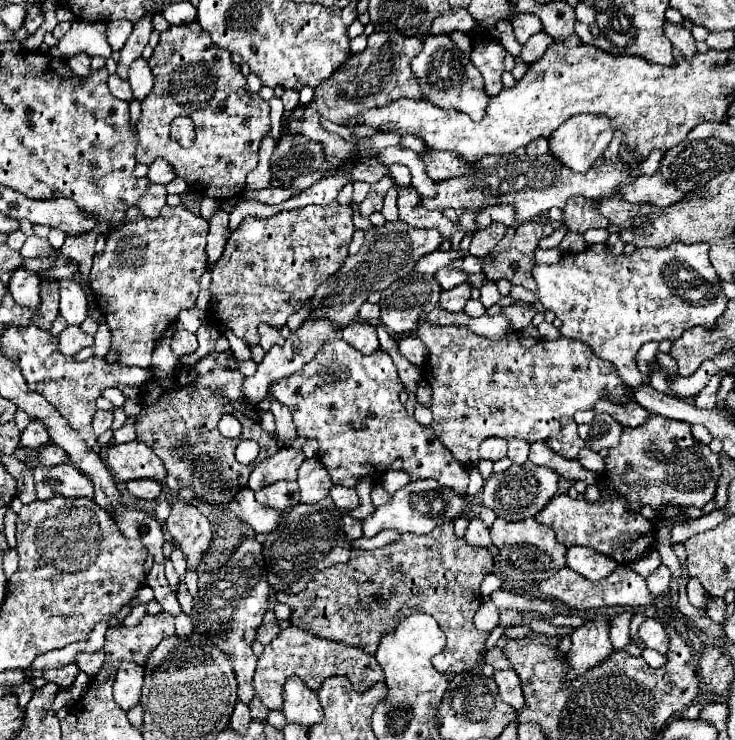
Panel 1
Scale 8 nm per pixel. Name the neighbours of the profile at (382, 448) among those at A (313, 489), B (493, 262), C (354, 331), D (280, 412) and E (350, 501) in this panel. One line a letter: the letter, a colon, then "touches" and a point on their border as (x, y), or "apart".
A: touches (325, 469)
B: apart
C: touches (356, 348)
D: touches (289, 411)
E: touches (344, 485)

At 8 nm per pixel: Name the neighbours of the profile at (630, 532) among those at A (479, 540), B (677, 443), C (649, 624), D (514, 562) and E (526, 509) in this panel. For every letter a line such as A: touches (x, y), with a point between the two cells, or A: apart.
A: apart
B: touches (625, 501)
C: apart
D: touches (552, 530)
E: touches (545, 506)

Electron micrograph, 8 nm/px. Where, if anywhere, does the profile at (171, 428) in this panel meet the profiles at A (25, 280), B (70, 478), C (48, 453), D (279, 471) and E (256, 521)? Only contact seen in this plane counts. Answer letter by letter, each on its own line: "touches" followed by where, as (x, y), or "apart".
A: apart
B: apart
C: apart
D: touches (270, 455)
E: touches (235, 495)

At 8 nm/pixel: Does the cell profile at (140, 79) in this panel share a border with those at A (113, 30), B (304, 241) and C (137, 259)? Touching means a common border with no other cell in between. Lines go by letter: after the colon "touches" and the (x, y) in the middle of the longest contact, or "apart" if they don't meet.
A: apart
B: apart
C: apart

